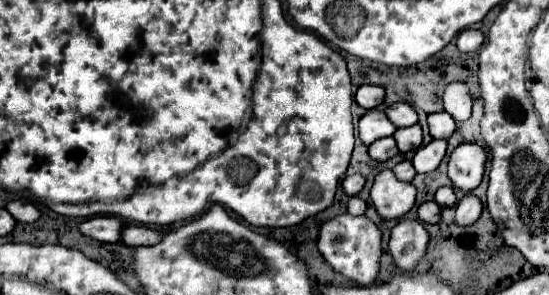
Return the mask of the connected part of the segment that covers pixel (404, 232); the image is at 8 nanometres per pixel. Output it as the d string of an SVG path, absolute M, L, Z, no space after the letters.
M403 219L391 231L389 251L401 271L413 271L423 259L429 243L429 233L419 221Z

